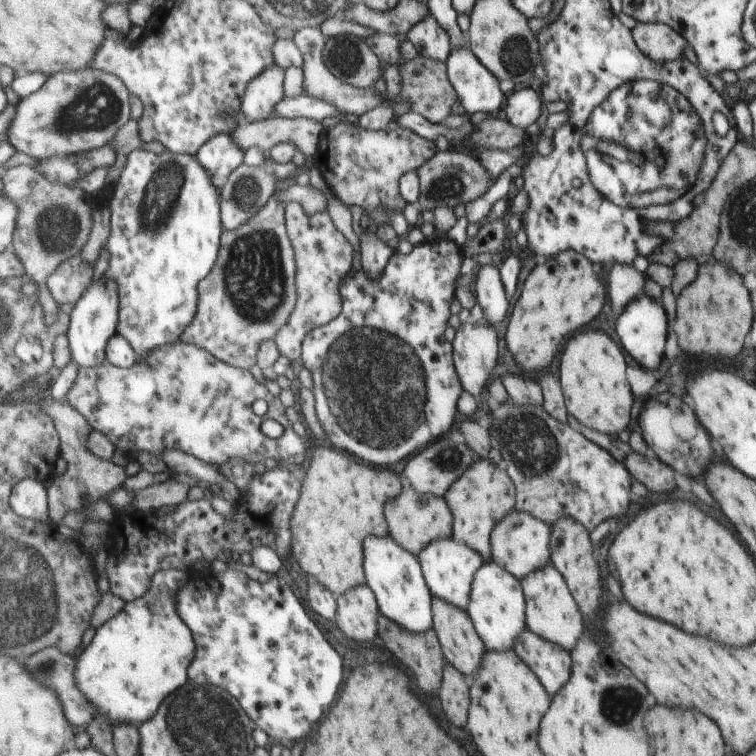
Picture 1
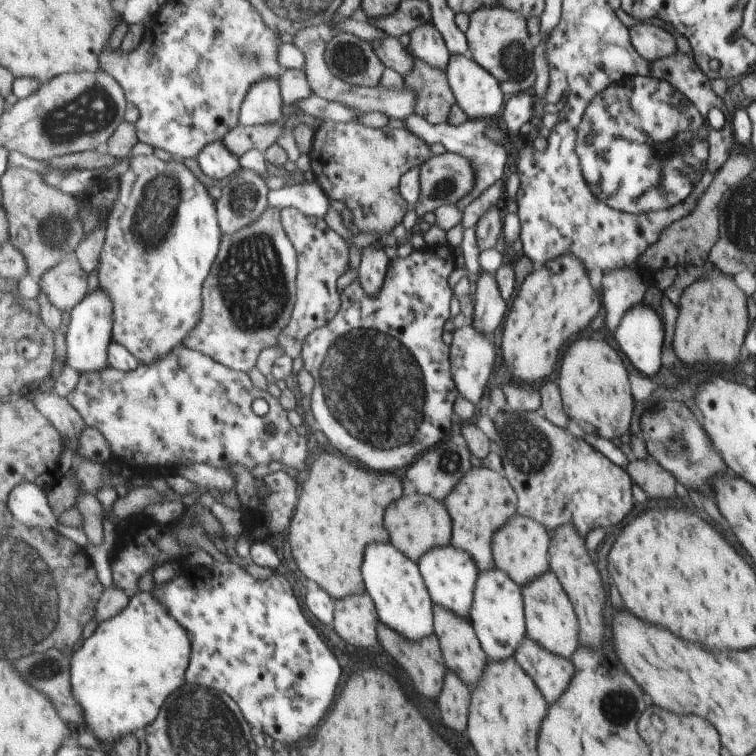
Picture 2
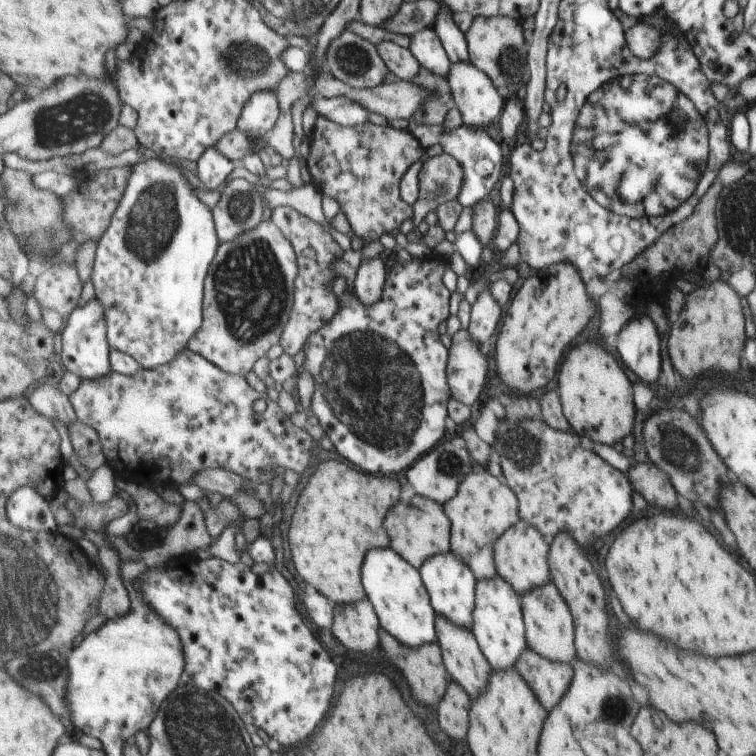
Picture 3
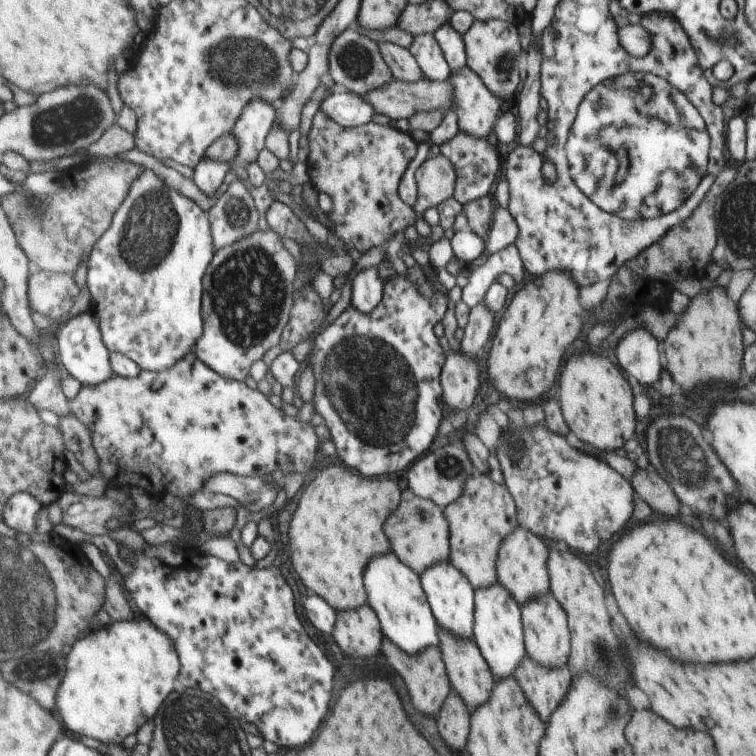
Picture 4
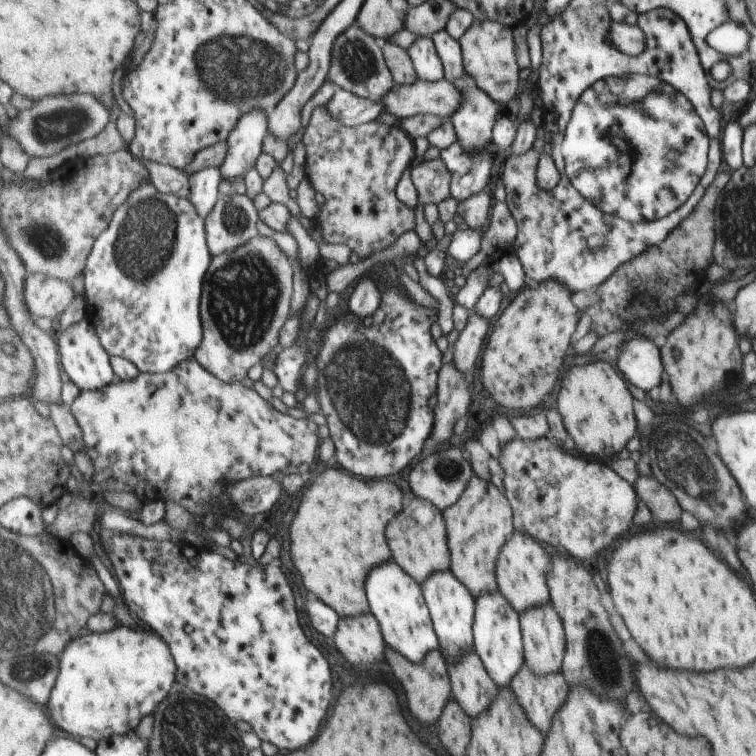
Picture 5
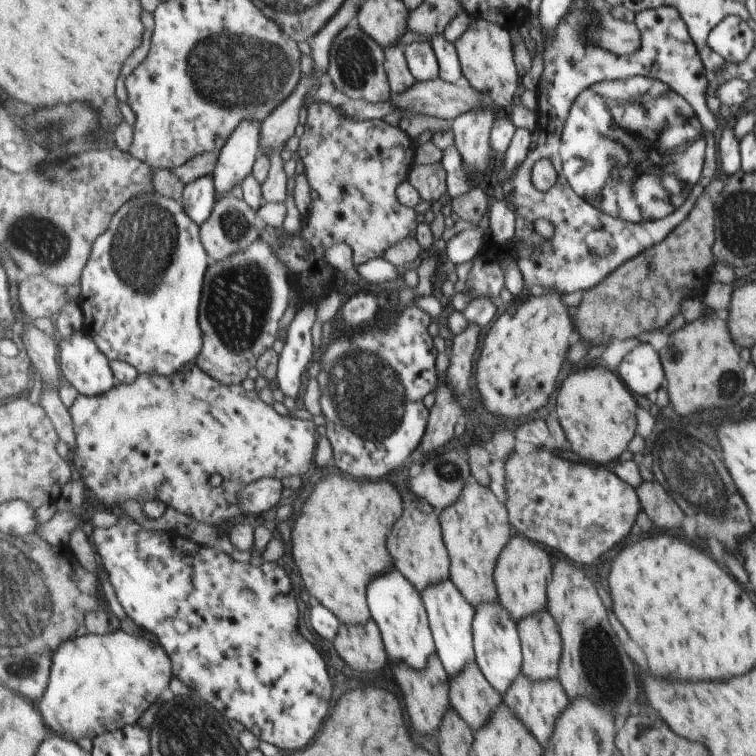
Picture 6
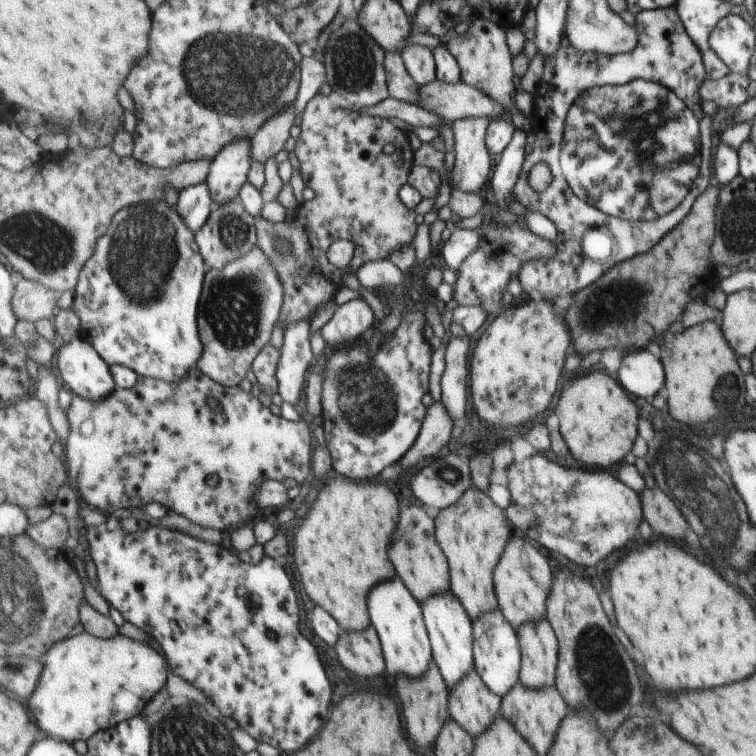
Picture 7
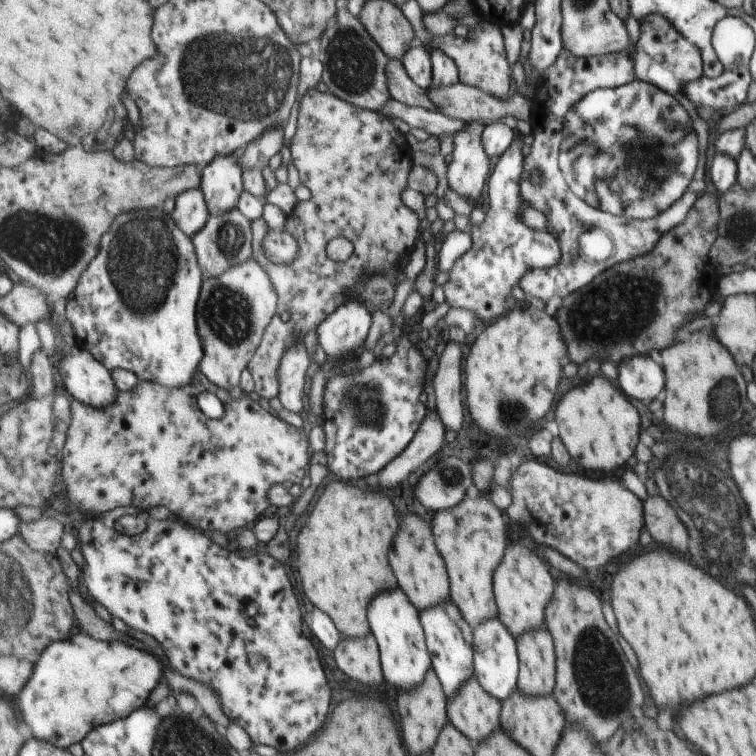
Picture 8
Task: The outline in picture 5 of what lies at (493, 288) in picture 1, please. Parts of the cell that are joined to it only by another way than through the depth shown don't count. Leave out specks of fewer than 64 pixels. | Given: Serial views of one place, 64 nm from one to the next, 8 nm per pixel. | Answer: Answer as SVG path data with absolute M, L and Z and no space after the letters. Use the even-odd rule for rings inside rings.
M472 309L468 311L465 327L460 331L453 345L452 362L455 370L463 374L469 374L473 370L473 362L487 334L487 322L489 320L483 320Z

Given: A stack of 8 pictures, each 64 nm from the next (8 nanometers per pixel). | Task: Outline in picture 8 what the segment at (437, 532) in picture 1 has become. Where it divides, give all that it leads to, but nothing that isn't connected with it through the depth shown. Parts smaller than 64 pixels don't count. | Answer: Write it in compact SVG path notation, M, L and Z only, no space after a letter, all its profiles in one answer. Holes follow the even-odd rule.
M413 514L403 516L403 525L393 540L387 560L397 587L404 592L404 596L417 612L449 600L448 577L444 563L435 549L431 529L420 517Z

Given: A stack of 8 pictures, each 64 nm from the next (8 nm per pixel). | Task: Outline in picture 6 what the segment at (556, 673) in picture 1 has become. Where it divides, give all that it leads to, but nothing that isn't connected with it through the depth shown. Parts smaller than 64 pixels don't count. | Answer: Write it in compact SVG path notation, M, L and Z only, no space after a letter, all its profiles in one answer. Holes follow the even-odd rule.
M518 676L509 685L508 690L503 694L503 704L509 706L513 716L523 724L523 728L537 740L537 744L543 748L549 740L553 730L555 718L559 712L568 704L567 694L563 692L557 678L529 679L527 676Z

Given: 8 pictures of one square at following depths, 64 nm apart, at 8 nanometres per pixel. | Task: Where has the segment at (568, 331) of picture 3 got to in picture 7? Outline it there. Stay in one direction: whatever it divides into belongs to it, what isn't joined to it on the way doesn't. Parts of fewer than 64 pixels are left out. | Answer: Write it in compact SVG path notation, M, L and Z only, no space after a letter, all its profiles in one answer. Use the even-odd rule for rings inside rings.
M527 298L507 306L483 330L473 346L469 364L471 407L479 420L503 428L519 428L545 412L557 390L569 336L561 316L551 312L551 304L529 302Z

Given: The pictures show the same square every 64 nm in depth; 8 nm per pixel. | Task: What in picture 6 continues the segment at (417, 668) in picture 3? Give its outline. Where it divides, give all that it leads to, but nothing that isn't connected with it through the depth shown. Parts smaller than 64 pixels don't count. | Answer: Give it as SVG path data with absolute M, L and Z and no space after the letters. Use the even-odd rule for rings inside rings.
M433 654L433 662L429 662L429 666L425 666L421 670L407 668L403 662L390 662L389 665L393 678L395 678L395 684L401 692L401 698L405 702L405 712L409 716L413 730L419 734L433 732L439 726L439 722L443 721L445 710L449 706L447 704L447 674L445 674L437 654Z

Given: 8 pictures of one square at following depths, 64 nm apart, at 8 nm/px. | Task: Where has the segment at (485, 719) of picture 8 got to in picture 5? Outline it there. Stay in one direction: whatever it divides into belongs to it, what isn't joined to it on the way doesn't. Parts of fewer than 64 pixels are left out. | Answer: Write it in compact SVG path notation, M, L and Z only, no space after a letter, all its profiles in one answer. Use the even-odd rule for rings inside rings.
M475 649L469 654L463 654L457 662L449 664L448 673L453 700L470 719L489 709L493 698L496 698L498 687L489 678Z

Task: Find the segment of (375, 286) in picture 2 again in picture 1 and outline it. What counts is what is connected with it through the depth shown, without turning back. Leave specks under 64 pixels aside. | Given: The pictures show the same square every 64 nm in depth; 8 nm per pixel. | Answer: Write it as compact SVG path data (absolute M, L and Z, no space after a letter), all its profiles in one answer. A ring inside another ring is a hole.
M365 226L363 238L359 240L360 252L360 270L365 272L365 276L369 280L377 278L381 274L381 270L385 268L388 258L394 253L393 249L389 248L383 240L379 240L375 236L372 228Z

